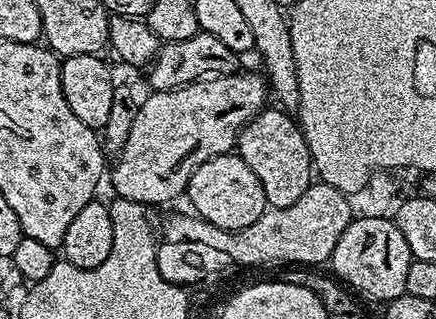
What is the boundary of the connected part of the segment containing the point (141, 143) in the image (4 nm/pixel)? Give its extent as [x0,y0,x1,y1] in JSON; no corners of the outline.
[108,70,268,205]

